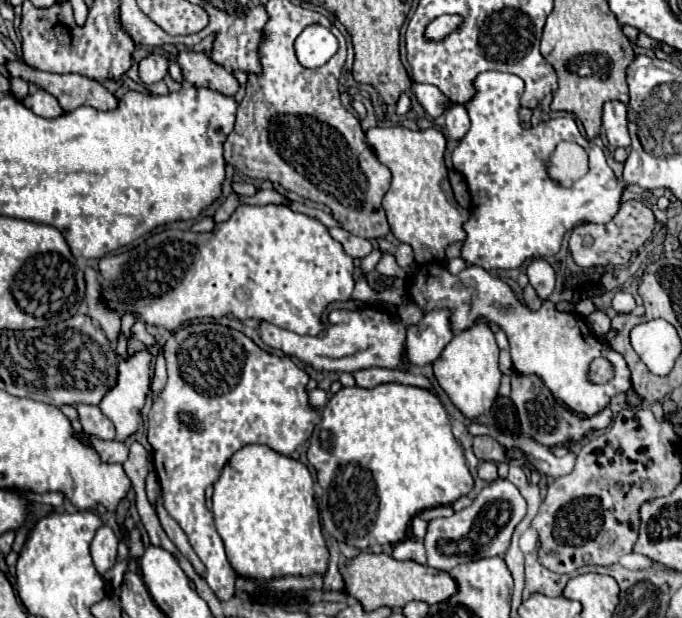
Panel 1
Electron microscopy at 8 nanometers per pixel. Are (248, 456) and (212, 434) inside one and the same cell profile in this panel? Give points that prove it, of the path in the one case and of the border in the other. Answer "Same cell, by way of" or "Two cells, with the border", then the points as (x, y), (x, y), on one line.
Two cells, with the border (216, 483), (224, 466), (228, 465), (230, 458), (238, 450), (244, 448), (244, 446), (261, 444), (272, 448), (278, 454), (288, 456)

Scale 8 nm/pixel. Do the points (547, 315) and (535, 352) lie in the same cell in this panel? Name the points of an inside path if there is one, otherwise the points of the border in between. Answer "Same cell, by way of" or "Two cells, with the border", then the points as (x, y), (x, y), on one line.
Same cell, by way of (530, 347)

